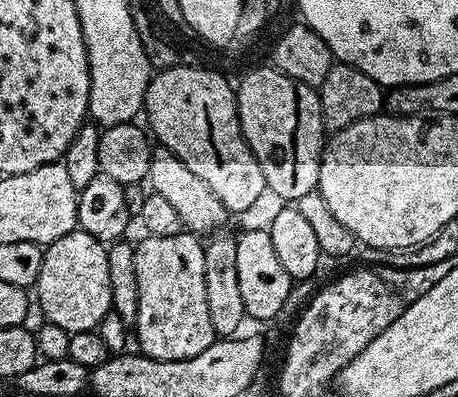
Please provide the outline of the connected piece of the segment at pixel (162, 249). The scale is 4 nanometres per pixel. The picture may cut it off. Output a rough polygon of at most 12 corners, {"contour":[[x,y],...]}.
{"contour":[[199,235],[134,247],[137,349],[161,362],[216,340]]}

